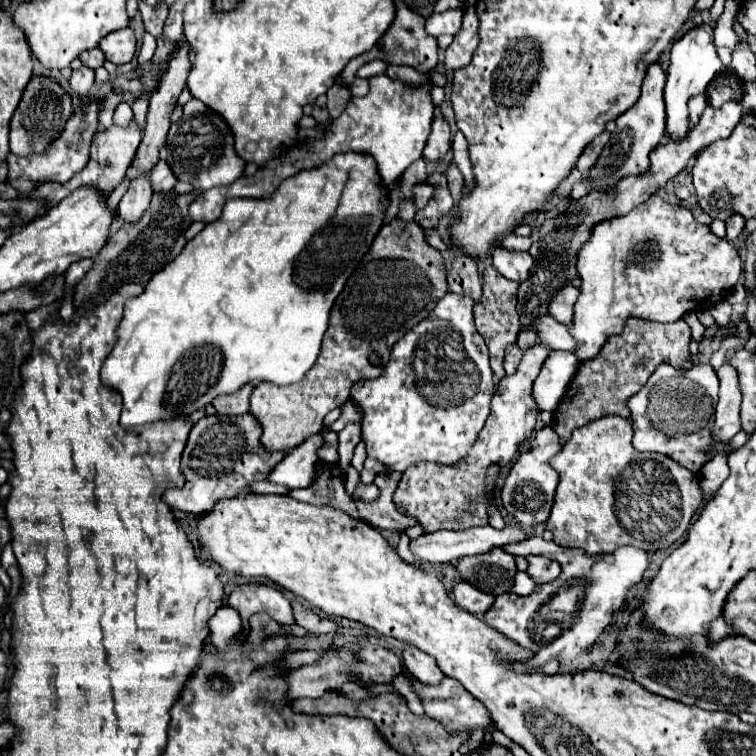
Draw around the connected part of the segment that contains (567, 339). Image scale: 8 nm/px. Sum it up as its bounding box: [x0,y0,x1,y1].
[535,315,577,353]

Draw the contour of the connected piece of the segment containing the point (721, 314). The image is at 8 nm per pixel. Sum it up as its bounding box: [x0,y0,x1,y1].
[709,301,733,329]

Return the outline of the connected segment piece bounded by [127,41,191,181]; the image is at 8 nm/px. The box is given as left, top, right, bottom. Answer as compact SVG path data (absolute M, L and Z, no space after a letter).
M183 41L179 51L175 51L175 55L169 59L167 63L167 69L163 71L161 79L159 79L159 85L157 89L151 93L151 101L149 101L149 113L147 113L147 123L145 123L145 131L143 131L143 139L141 139L141 145L137 149L137 155L133 159L133 163L129 165L127 169L127 179L137 179L141 175L149 175L151 169L157 165L157 161L161 159L159 153L165 145L165 137L167 137L167 131L169 131L169 115L171 111L175 109L177 105L177 97L179 93L185 89L185 81L187 81L187 75L189 75L189 69L191 69L191 63L189 63L189 43Z

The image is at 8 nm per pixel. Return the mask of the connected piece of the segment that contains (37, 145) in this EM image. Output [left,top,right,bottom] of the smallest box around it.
[9,77,73,157]

